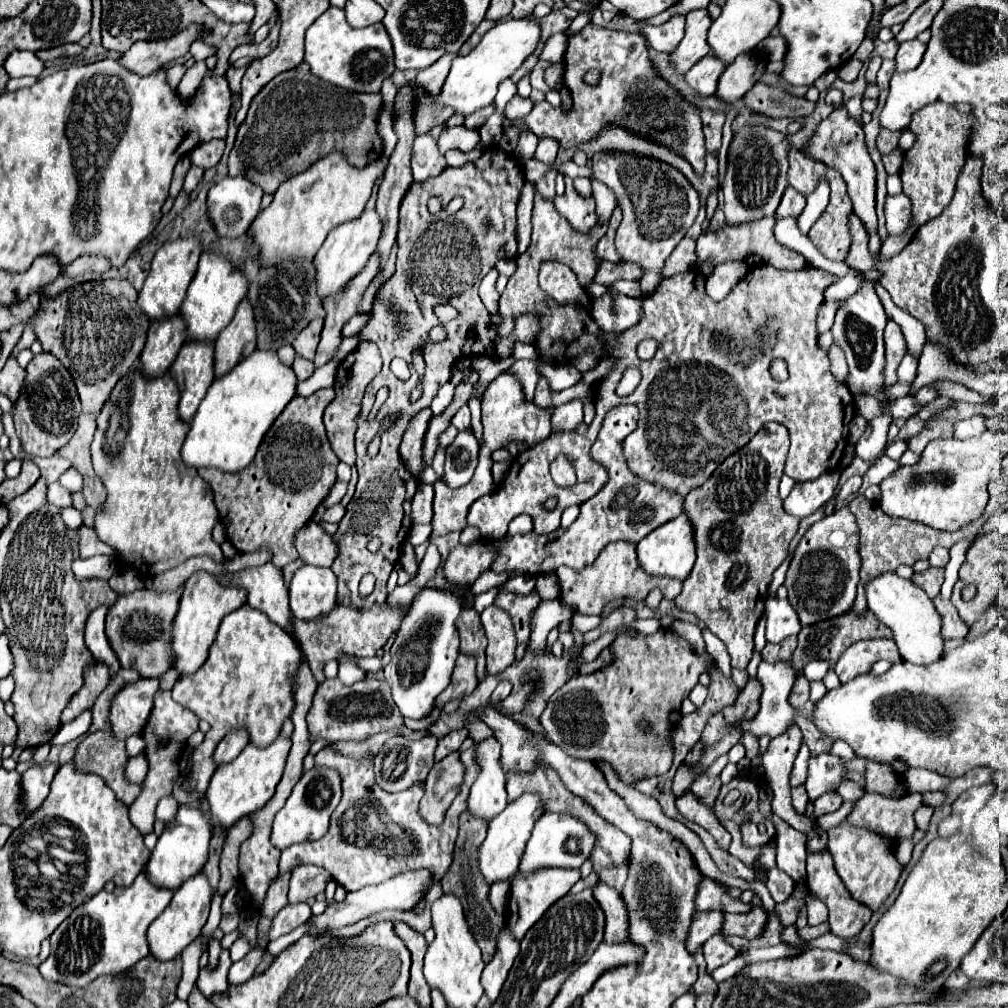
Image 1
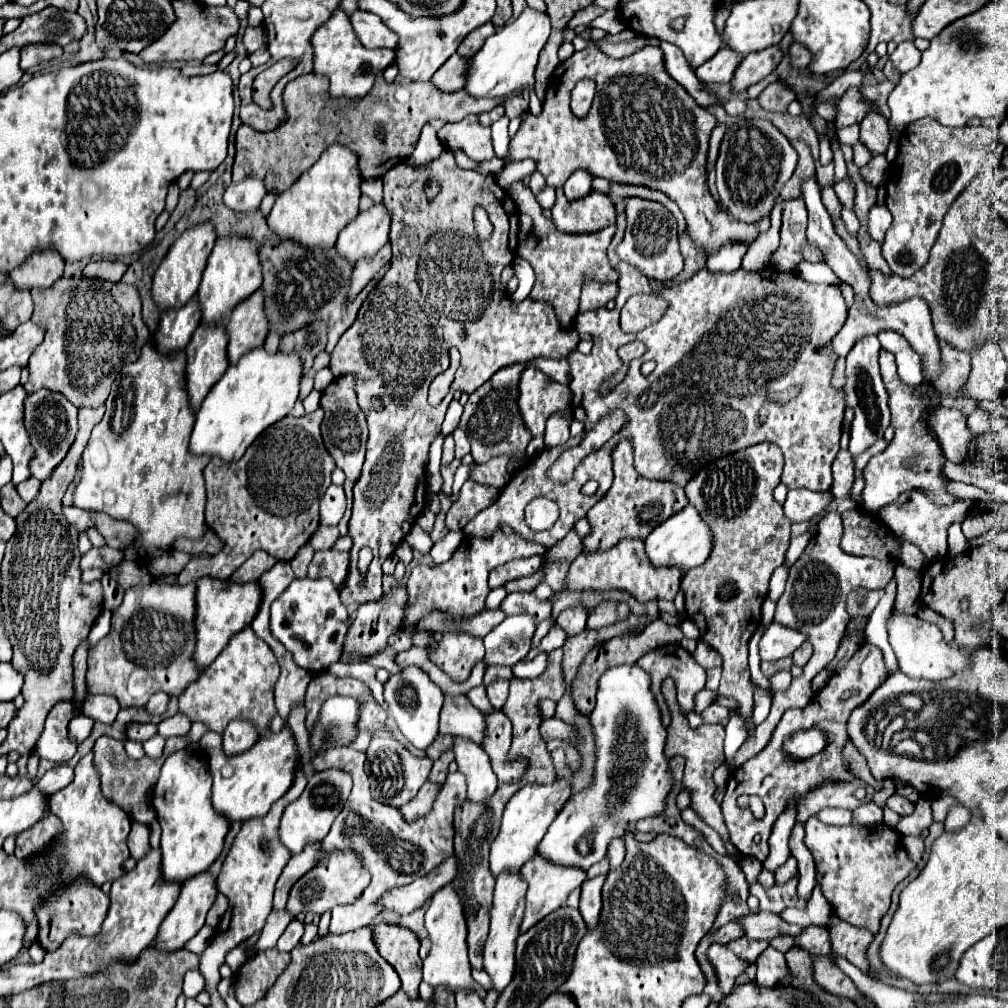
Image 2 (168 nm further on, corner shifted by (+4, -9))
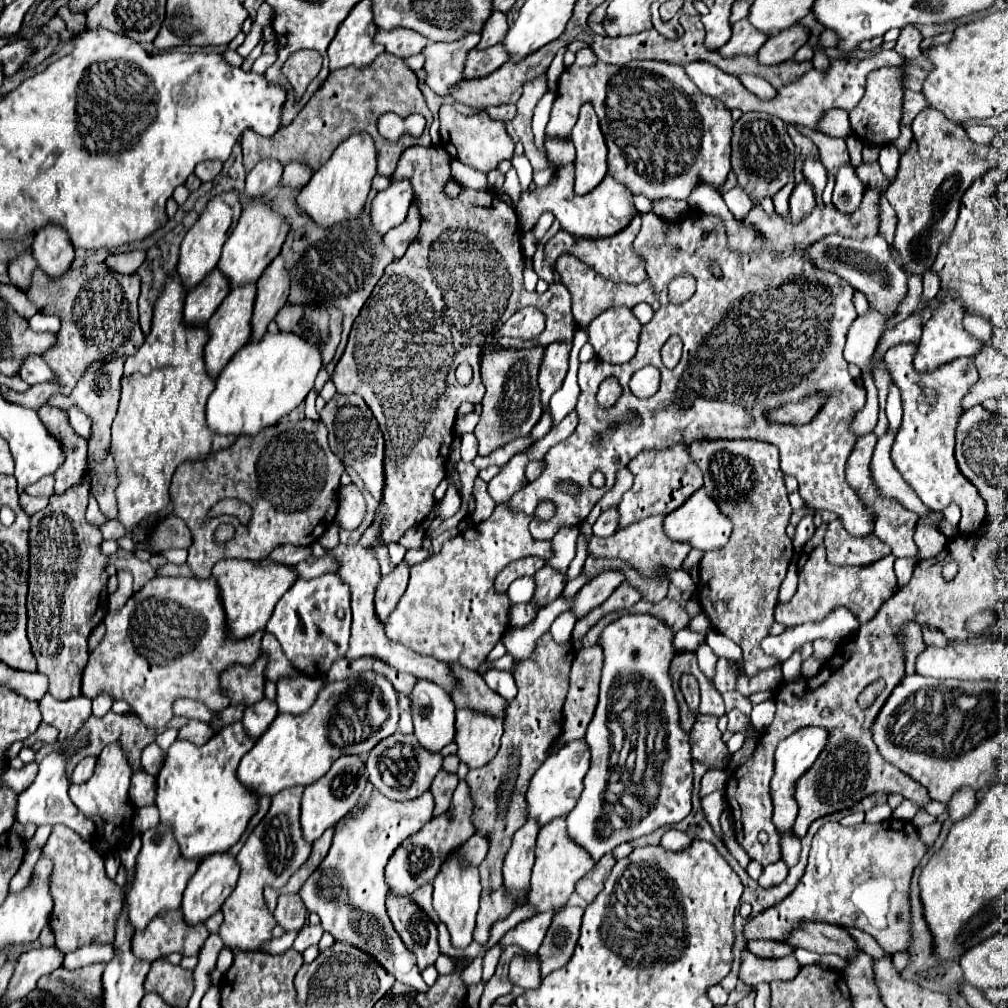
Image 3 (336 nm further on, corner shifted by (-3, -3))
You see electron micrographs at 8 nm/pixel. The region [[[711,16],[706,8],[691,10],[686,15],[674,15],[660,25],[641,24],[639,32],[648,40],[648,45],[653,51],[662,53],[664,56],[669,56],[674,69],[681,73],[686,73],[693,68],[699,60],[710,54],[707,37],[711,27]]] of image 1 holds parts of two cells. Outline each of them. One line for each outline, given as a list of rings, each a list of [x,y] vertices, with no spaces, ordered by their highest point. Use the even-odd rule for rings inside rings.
[[[706,8],[691,10],[685,15],[686,34],[669,57],[674,69],[686,73],[699,60],[710,54],[707,37],[711,27],[711,16]]]
[[[674,15],[667,23],[660,25],[641,24],[639,32],[648,40],[653,51],[670,56],[686,34],[685,20],[685,15]]]

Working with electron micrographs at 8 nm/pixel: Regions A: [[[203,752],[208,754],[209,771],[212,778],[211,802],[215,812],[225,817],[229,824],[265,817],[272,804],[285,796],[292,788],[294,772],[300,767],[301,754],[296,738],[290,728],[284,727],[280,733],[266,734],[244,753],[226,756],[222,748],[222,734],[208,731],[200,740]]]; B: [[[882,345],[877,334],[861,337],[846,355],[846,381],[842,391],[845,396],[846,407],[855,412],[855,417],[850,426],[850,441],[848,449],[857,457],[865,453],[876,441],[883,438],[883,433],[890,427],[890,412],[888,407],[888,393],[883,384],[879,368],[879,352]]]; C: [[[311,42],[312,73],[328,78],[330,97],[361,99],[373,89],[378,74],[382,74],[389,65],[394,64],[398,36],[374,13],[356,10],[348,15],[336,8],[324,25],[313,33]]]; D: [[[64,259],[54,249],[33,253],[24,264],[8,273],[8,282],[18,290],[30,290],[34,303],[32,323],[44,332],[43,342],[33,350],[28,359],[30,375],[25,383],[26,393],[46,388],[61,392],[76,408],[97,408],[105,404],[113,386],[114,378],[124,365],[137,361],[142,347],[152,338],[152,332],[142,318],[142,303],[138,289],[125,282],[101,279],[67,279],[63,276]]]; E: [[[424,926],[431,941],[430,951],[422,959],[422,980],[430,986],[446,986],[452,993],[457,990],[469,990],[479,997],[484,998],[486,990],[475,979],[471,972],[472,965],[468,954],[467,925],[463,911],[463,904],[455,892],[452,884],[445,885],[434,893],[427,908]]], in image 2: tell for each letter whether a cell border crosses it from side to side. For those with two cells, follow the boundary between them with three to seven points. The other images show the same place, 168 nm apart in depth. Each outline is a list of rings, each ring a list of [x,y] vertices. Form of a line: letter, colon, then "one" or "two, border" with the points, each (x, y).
A: one
B: one
C: two, border (349, 15), (351, 28), (363, 45), (367, 48), (388, 47), (394, 50)
D: two, border (61, 277), (49, 286), (34, 287), (30, 290)
E: one

